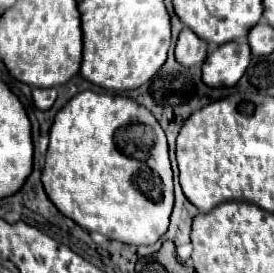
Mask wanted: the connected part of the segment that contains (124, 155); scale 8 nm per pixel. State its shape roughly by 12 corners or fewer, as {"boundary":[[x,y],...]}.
{"boundary":[[83,91],[41,181],[79,227],[153,245],[173,171],[153,113]]}

